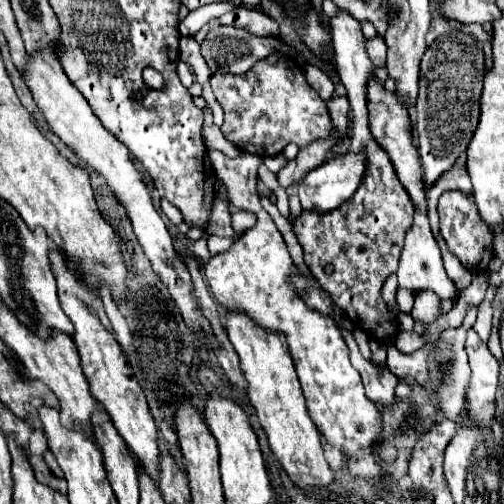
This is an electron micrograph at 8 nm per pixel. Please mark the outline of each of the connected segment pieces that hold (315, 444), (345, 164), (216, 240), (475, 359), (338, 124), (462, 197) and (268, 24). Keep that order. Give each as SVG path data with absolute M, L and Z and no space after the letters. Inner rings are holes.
M229 313L225 329L239 355L239 367L247 381L251 405L257 409L259 421L269 437L269 445L275 457L297 487L329 485L333 481L333 471L323 457L319 431L307 413L305 397L301 393L301 385L283 333L267 333L267 329L259 329L259 325L241 313Z
M343 153L339 157L329 157L323 165L315 167L313 171L309 171L301 181L299 181L299 199L303 209L311 209L311 211L333 211L335 207L339 207L341 203L349 201L357 187L361 185L365 177L365 153Z
M212 235L208 239L208 249L212 256L227 251L232 244L233 238L223 238Z
M475 329L467 331L467 355L471 365L471 385L467 393L467 409L473 423L495 421L495 391L499 377L499 363L487 349L487 345L479 339Z
M333 97L327 101L327 109L329 109L329 117L331 117L331 125L335 125L335 129L343 129L343 139L347 137L347 127L349 127L349 101L347 97Z
M445 191L439 197L437 213L441 221L441 235L445 237L451 253L457 255L461 265L471 273L485 271L493 259L493 233L487 229L487 225L483 225L483 221L479 221L479 213L475 213L475 201L471 201L471 195L463 191Z
M237 7L235 11L229 11L219 17L221 25L231 25L231 27L241 27L247 29L253 35L279 35L279 25L265 15L261 9L247 9L247 7Z

